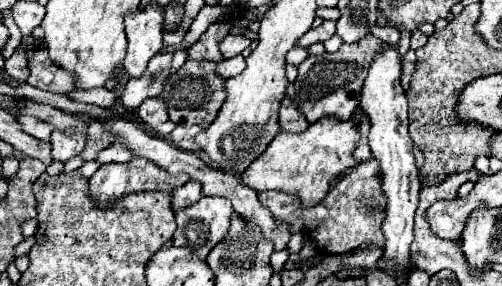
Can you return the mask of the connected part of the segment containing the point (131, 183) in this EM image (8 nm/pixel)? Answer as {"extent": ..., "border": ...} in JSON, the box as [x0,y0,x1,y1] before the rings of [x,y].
{"extent":[89,158,189,210],"border":[[[133,158],[125,164],[117,164],[117,162],[109,162],[109,164],[101,164],[99,170],[89,178],[89,198],[91,202],[105,210],[111,208],[117,200],[125,198],[127,194],[133,192],[147,192],[147,190],[157,190],[157,192],[171,192],[179,186],[183,186],[189,178],[185,174],[181,176],[169,176],[163,168],[155,166],[153,162],[147,162],[145,158]]]}

